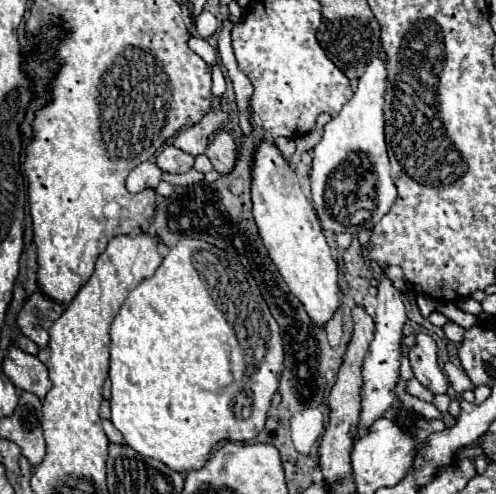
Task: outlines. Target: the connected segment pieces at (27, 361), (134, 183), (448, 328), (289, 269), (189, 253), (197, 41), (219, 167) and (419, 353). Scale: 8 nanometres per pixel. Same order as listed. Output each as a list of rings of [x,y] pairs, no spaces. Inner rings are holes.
[[[14,343],[10,345],[8,355],[2,363],[2,371],[12,379],[12,383],[18,389],[30,391],[30,393],[38,395],[40,399],[44,399],[44,395],[52,387],[46,365],[36,355],[26,355]]]
[[[144,161],[128,175],[126,187],[132,193],[144,191],[144,189],[156,189],[160,179],[162,179],[162,169],[154,161]]]
[[[456,323],[444,325],[444,333],[446,333],[446,337],[448,337],[450,341],[456,341],[456,343],[460,343],[460,341],[464,339],[464,329],[462,329],[460,325],[456,325]]]
[[[262,141],[254,155],[252,203],[252,213],[270,259],[278,267],[292,295],[304,305],[310,319],[318,327],[324,327],[342,305],[338,263],[332,257],[312,203],[300,189],[296,171],[282,157],[278,147],[268,141]]]
[[[180,239],[168,251],[168,255],[162,259],[154,277],[142,281],[134,291],[130,291],[130,295],[124,301],[118,317],[112,323],[110,337],[112,337],[112,349],[110,349],[110,353],[112,353],[112,357],[110,357],[112,423],[124,435],[126,443],[132,449],[136,449],[140,455],[158,459],[164,465],[168,465],[172,471],[188,473],[188,471],[194,471],[194,469],[202,469],[206,465],[212,449],[220,441],[248,443],[264,429],[266,411],[270,407],[272,395],[278,389],[278,377],[280,377],[282,367],[284,367],[282,337],[280,337],[278,323],[274,321],[272,313],[268,311],[268,305],[264,303],[252,275],[242,267],[242,263],[232,259],[226,251],[218,251],[218,247],[210,247],[210,243],[202,243],[198,239]]]
[[[190,37],[190,39],[188,39],[188,45],[190,45],[208,65],[214,65],[214,61],[216,61],[216,49],[214,49],[206,39],[202,39],[202,37]]]
[[[218,131],[216,139],[208,145],[206,157],[212,161],[214,169],[222,175],[230,173],[238,161],[238,143],[228,131]]]
[[[416,333],[416,345],[410,349],[414,377],[434,393],[446,393],[448,381],[436,363],[436,341],[426,333]]]

